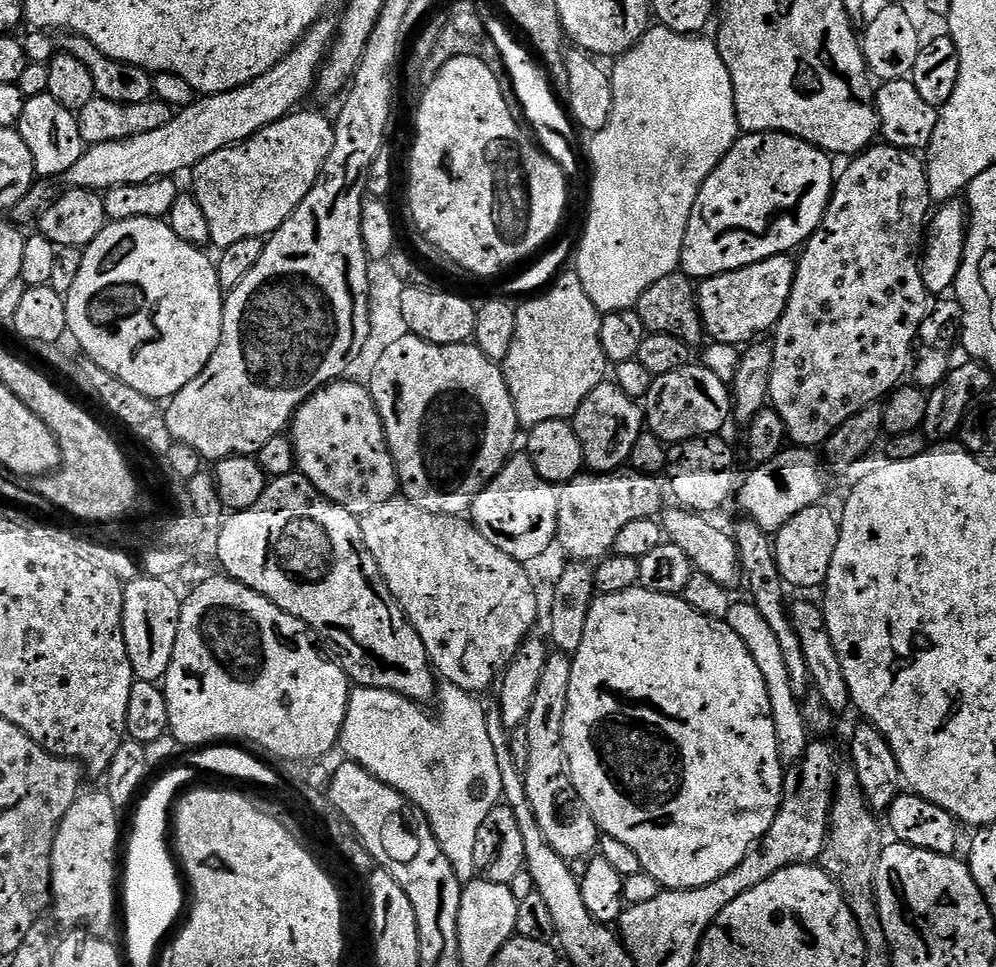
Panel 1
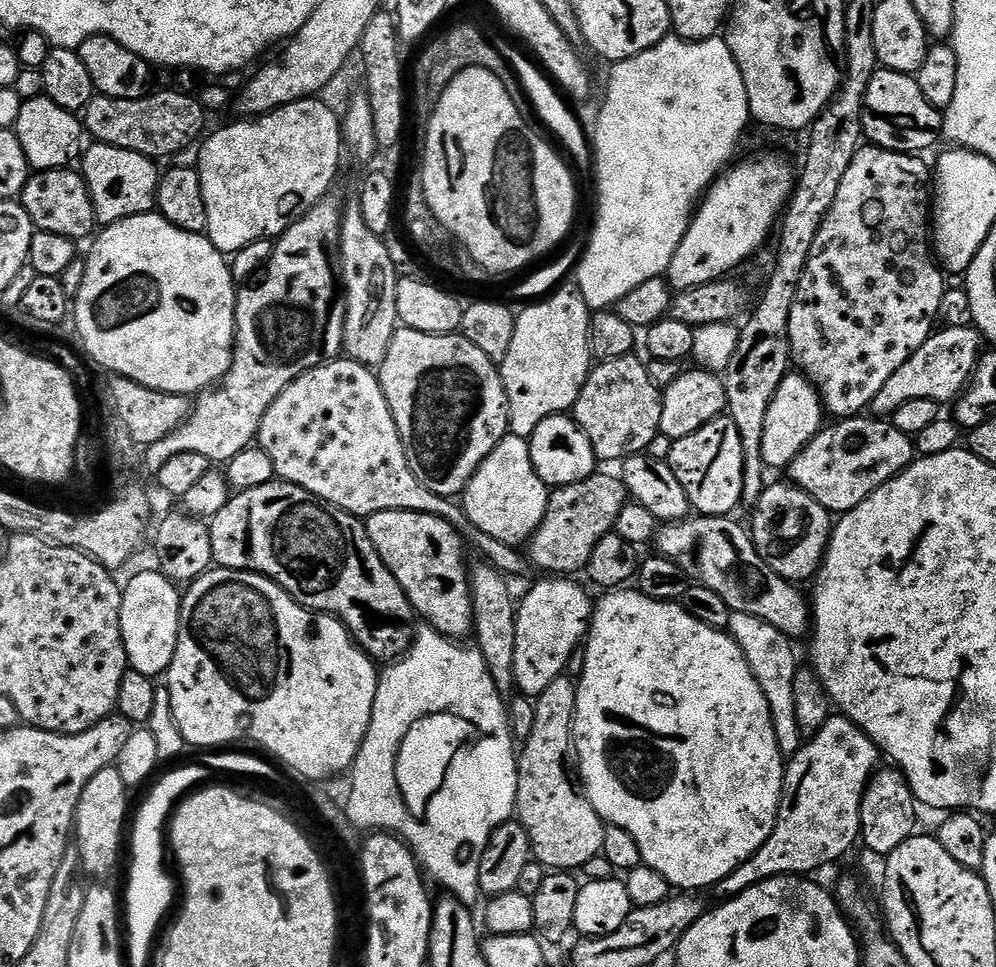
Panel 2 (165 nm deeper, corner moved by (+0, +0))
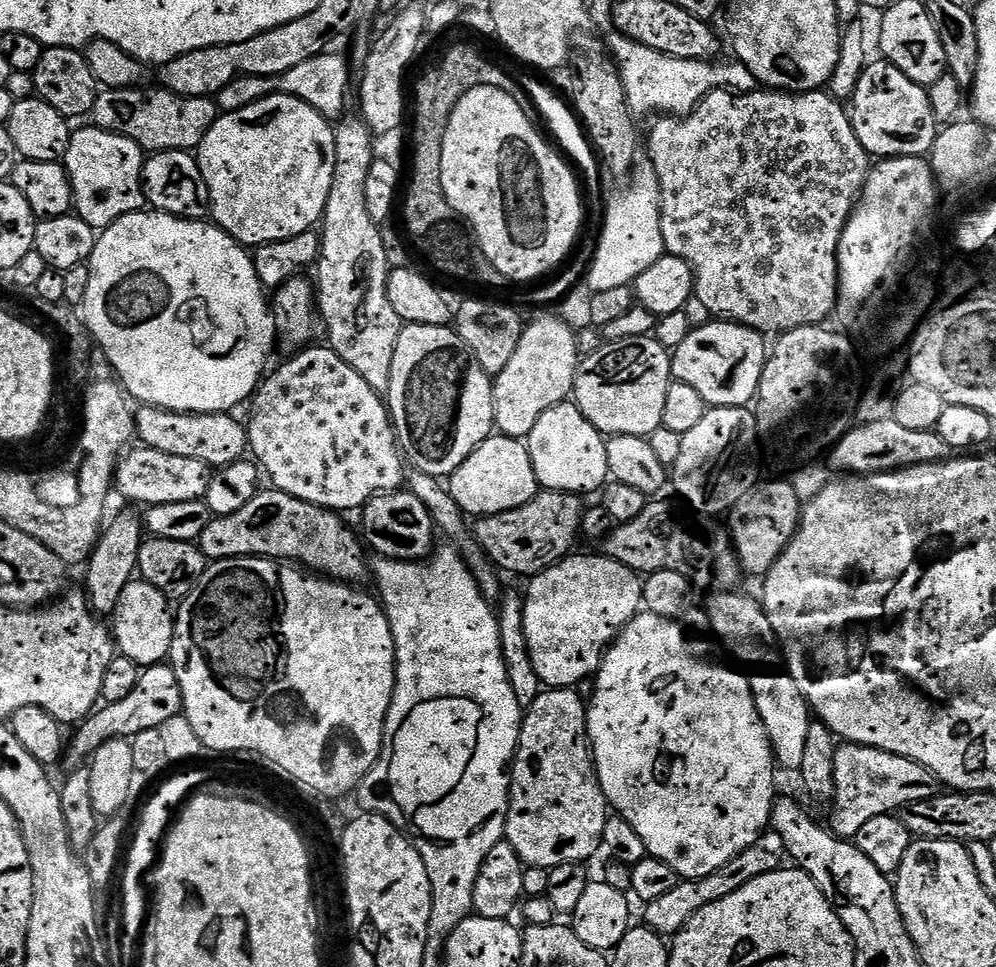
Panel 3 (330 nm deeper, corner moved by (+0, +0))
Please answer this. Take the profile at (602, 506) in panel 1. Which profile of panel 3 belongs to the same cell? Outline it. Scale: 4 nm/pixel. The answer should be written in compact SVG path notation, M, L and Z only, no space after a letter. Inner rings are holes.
M537 491L526 506L479 517L474 524L476 545L501 573L513 572L523 578L536 576L575 549L572 547L576 544L576 536L581 535L580 520L586 507L585 501L580 500L583 499L575 492Z

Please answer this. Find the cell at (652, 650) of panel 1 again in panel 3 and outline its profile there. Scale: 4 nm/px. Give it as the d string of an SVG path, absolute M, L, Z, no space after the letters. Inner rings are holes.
M641 610L608 645L604 661L600 664L594 677L593 698L586 704L588 742L592 749L592 763L596 766L596 777L602 786L611 811L615 815L621 816L626 822L630 822L630 826L634 826L634 830L637 832L638 838L642 838L649 856L666 862L666 866L670 866L670 870L674 870L685 881L706 878L722 866L726 866L726 862L730 862L730 858L742 854L742 850L753 847L759 841L756 839L763 834L764 828L766 832L769 827L772 805L778 799L778 791L776 792L778 765L776 757L772 755L772 743L768 741L766 726L762 722L762 718L758 714L758 706L754 702L749 677L743 671L733 667L731 663L723 664L715 647L717 648L717 645L711 639L693 638L686 631L683 623L670 618L662 618L647 610Z

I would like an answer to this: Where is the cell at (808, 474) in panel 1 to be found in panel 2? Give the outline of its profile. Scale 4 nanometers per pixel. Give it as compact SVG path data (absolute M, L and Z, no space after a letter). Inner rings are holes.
M868 414L849 416L837 419L820 429L814 439L808 443L794 458L794 462L786 469L787 479L801 488L810 498L814 498L822 507L833 514L843 514L854 510L874 490L878 490L886 482L890 482L903 472L914 459L914 440L907 436L902 430L884 418L873 418Z

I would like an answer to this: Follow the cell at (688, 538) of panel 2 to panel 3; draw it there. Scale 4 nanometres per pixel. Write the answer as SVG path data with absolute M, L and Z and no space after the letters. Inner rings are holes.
M664 498L648 503L638 518L616 524L602 541L603 555L630 566L638 574L674 570L689 580L693 589L709 588L712 594L733 591L739 585L736 583L742 577L742 569L727 527L719 519L660 499Z

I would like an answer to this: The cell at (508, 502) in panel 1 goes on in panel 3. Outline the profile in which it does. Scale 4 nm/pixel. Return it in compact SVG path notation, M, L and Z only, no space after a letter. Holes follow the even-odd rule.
M499 434L489 436L474 454L470 454L470 458L466 458L466 462L462 462L462 466L458 466L458 470L452 472L446 487L454 502L458 502L460 511L472 518L502 514L526 506L538 491L527 443Z

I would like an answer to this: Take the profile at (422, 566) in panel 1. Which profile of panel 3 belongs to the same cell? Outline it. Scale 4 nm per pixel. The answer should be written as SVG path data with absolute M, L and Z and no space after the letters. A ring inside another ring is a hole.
M407 490L381 492L369 504L364 505L362 515L364 515L364 532L362 531L363 543L371 551L373 548L377 552L375 554L377 557L386 560L419 560L427 557L433 551L432 532L434 533L434 525L432 519L424 503L413 492Z

